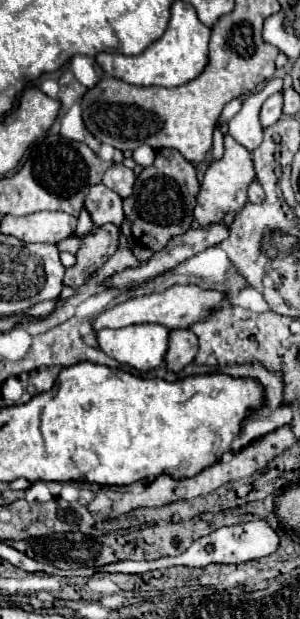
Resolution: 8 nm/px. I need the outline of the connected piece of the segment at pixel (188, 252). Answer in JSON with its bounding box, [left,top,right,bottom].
[109,224,229,288]

